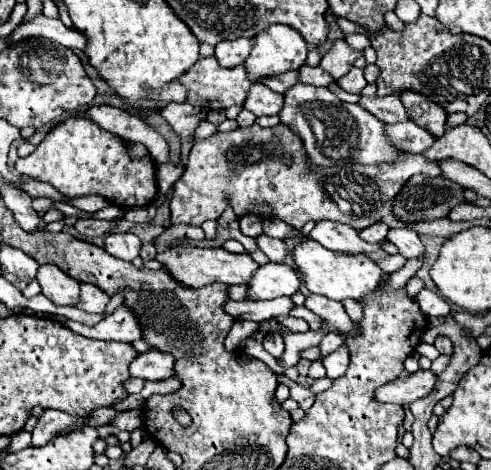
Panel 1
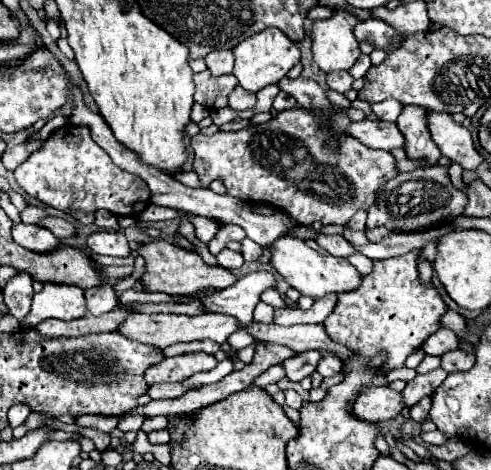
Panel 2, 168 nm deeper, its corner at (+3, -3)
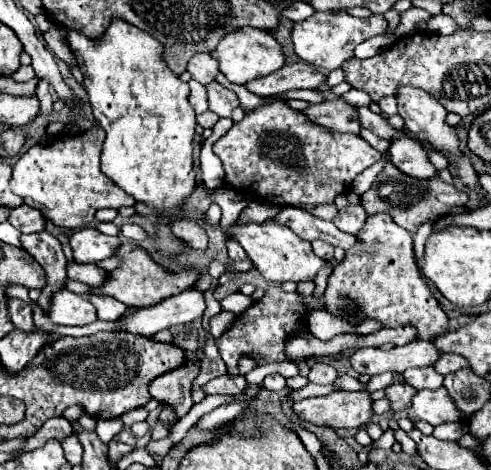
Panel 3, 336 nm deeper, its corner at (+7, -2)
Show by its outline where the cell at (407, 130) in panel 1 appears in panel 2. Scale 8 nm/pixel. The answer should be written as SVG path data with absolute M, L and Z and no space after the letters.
M362 120L362 122L352 122L352 128L348 128L348 134L366 144L368 148L378 148L378 150L394 150L394 148L404 148L404 136L398 130L396 124L380 122L380 120Z

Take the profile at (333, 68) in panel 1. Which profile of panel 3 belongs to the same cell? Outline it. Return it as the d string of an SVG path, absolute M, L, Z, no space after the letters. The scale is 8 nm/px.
M326 11L326 13L314 13L312 17L294 23L292 29L292 41L294 41L294 51L296 55L314 65L316 69L326 69L326 71L334 71L338 67L342 67L344 61L354 57L354 49L358 43L380 35L386 31L386 19L382 15L372 15L370 19L358 19L348 15L346 11Z

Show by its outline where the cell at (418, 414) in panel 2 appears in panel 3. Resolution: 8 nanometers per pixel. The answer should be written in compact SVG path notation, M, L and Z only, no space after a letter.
M396 375L392 383L386 387L386 399L390 401L390 411L402 411L410 405L416 389L406 383L402 375Z

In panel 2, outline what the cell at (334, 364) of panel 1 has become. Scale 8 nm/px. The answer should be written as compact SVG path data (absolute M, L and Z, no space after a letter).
M326 354L320 362L318 362L318 368L316 368L322 376L336 376L340 370L342 370L342 360L334 354Z

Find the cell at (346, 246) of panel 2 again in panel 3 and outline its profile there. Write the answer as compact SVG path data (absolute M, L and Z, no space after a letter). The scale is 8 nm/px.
M320 239L312 241L312 251L316 251L316 255L320 259L324 259L324 261L334 261L334 255L332 255L334 247L330 243L326 243L326 241L320 241Z

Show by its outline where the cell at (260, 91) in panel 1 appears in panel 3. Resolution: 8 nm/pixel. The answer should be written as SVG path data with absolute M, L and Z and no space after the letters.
M212 81L206 85L206 91L208 91L208 109L214 111L218 117L230 117L232 109L238 107L238 97L224 89L220 83Z

